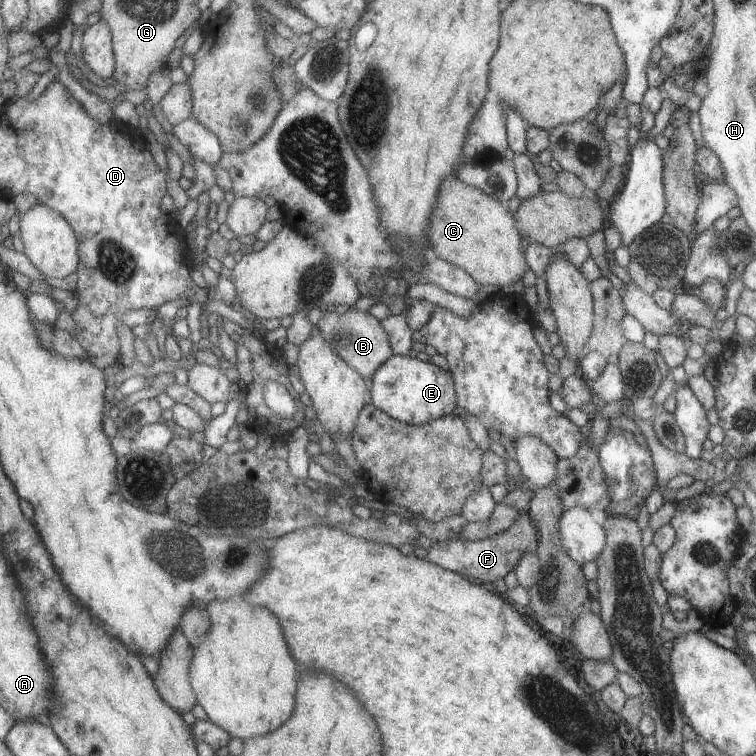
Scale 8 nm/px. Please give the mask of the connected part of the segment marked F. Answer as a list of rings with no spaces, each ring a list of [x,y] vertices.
[[[520,512],[520,517],[510,524],[507,530],[496,534],[491,538],[477,539],[470,541],[467,539],[434,541],[427,549],[427,560],[438,564],[447,570],[464,575],[471,581],[478,583],[491,582],[503,578],[505,574],[515,569],[517,559],[523,551],[536,552],[536,530],[534,524],[528,517],[528,512]]]

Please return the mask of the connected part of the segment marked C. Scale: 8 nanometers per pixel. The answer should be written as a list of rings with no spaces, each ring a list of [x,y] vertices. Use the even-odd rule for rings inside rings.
[[[451,175],[441,183],[440,197],[434,206],[431,224],[428,226],[428,246],[433,257],[441,257],[462,268],[478,285],[493,285],[498,291],[510,292],[510,282],[520,279],[525,270],[529,269],[524,252],[519,251],[521,239],[514,218],[499,201],[486,195],[482,190],[461,182],[457,175]]]

